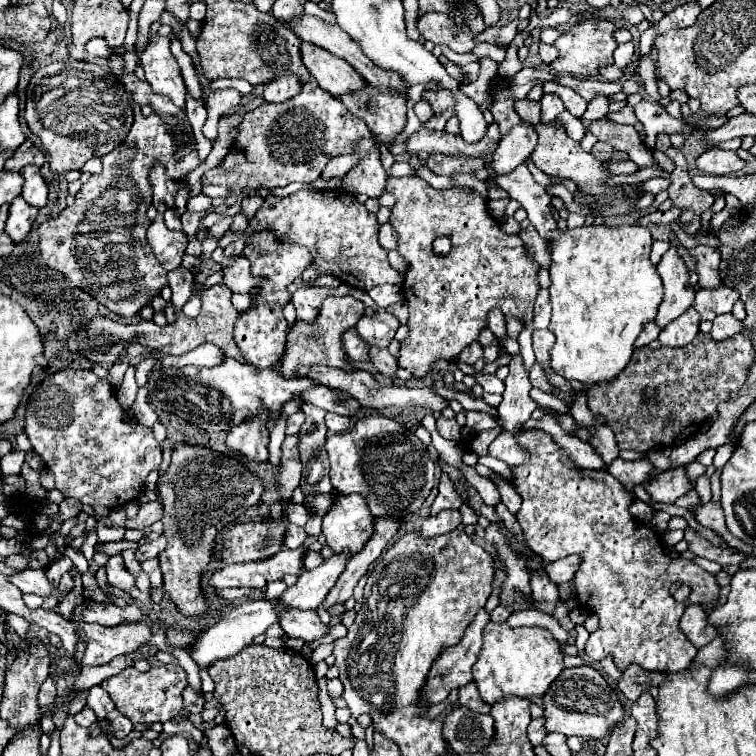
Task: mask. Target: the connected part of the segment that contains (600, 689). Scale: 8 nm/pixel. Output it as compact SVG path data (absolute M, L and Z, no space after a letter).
M590 665L564 669L556 681L550 685L548 693L542 697L544 701L544 719L548 731L570 735L582 735L582 737L594 737L604 739L622 719L624 719L624 707L616 695L616 691L608 685L608 681Z

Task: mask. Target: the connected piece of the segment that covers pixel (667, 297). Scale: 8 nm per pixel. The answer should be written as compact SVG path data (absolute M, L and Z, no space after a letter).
M670 247L670 251L662 257L656 269L664 283L664 301L658 307L658 315L654 323L660 329L664 329L666 323L674 321L692 305L696 291L688 283L688 269L680 259L680 255L676 253L676 247Z

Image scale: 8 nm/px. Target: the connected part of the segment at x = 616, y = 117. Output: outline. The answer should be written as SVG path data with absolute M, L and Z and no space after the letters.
M626 105L626 107L622 107L622 109L616 111L616 113L608 113L606 117L608 117L610 121L614 121L614 123L624 123L624 125L636 125L636 123L638 123L632 105Z

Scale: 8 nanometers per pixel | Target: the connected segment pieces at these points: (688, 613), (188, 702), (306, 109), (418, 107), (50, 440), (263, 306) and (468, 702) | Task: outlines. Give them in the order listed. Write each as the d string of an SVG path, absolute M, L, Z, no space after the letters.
M688 605L682 619L680 619L680 629L684 635L688 635L690 643L700 649L708 645L716 637L716 629L706 623L706 611L702 605Z
M192 687L184 689L184 709L190 713L202 713L204 709L204 697L200 693L196 693Z
M310 81L288 101L264 103L248 111L238 127L234 147L218 167L204 173L202 183L226 189L238 185L244 195L258 189L286 187L292 181L312 183L320 177L328 159L350 153L350 145L360 137L372 137L366 123L352 115L342 101Z
M420 99L416 105L414 105L414 113L416 113L416 117L420 119L420 123L424 123L424 121L428 121L434 113L432 113L432 109L430 109L430 103L428 101L424 101L424 99Z
M62 369L50 377L46 377L30 395L26 407L26 435L32 443L32 449L40 455L44 465L54 473L56 489L64 493L64 497L74 497L84 505L104 505L108 509L116 509L132 499L136 499L142 491L142 483L146 475L158 469L162 461L162 449L158 441L152 437L152 429L136 425L130 427L124 423L126 411L118 405L114 397L114 389L108 379L100 379L90 369Z
M256 233L244 249L244 255L252 263L252 275L256 277L266 277L258 287L262 289L260 295L252 301L254 305L242 313L242 317L236 323L234 329L234 341L238 349L244 355L244 361L252 365L256 371L262 369L272 369L284 355L286 349L286 331L288 331L288 321L282 315L282 305L290 299L290 293L286 287L302 275L302 271L310 265L312 255L306 247L300 245L288 245L280 243L272 233Z
M474 681L462 685L458 689L458 703L460 705L466 705L468 709L472 711L478 711L478 713L490 713L490 705L486 705L480 695L478 695L478 689L474 687Z

